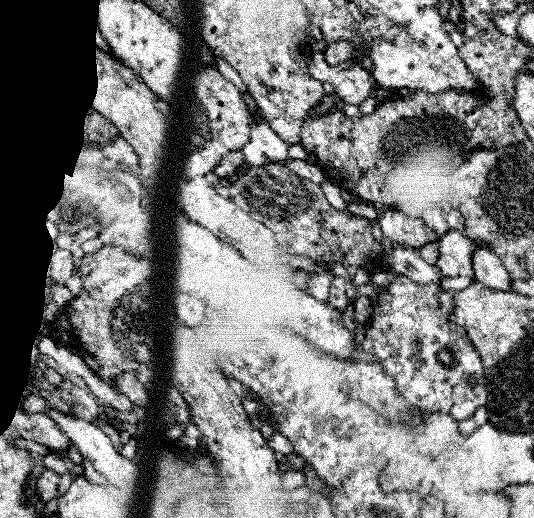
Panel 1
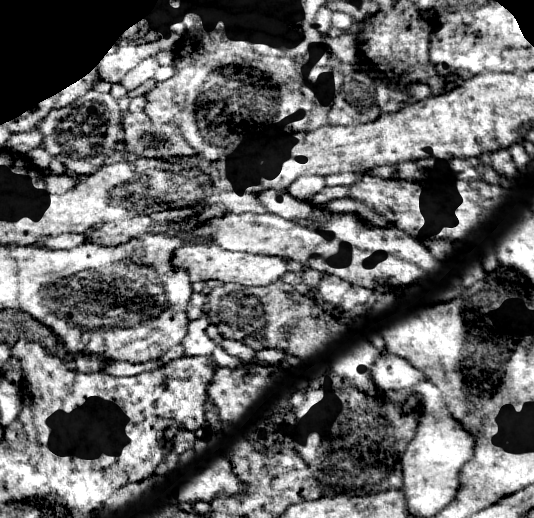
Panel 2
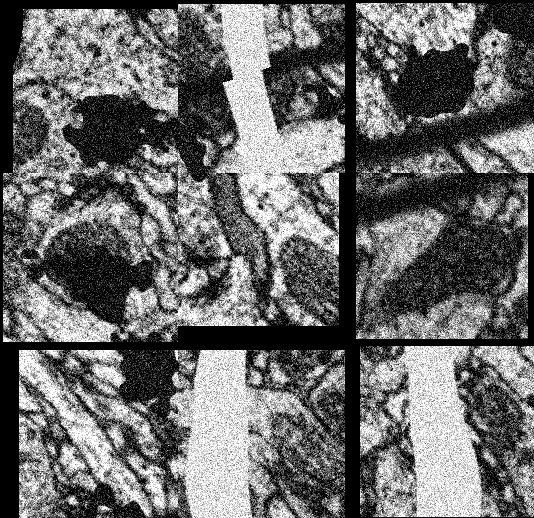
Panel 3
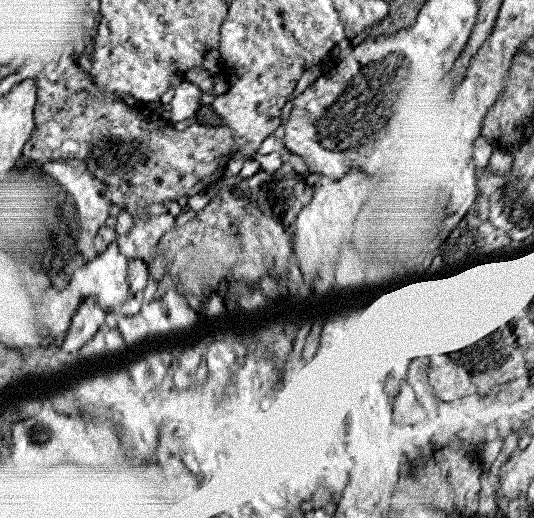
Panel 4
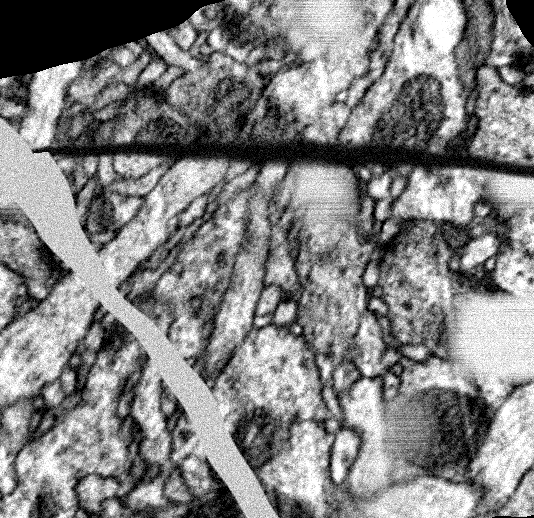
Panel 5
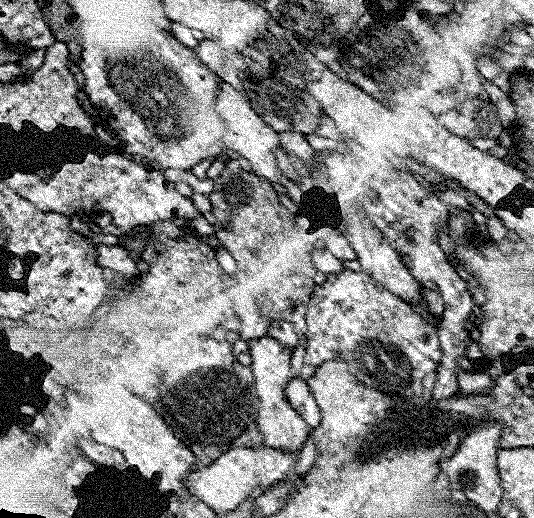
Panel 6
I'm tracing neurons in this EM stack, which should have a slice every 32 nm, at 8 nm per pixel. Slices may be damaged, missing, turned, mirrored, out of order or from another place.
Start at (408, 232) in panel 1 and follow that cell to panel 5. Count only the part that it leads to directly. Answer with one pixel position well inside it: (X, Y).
(368, 361)

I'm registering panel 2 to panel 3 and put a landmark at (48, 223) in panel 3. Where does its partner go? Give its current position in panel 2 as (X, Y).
(179, 110)

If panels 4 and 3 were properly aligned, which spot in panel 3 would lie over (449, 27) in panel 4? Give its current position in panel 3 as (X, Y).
(271, 191)

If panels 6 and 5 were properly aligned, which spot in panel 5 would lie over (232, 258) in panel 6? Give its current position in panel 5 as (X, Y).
(365, 272)

